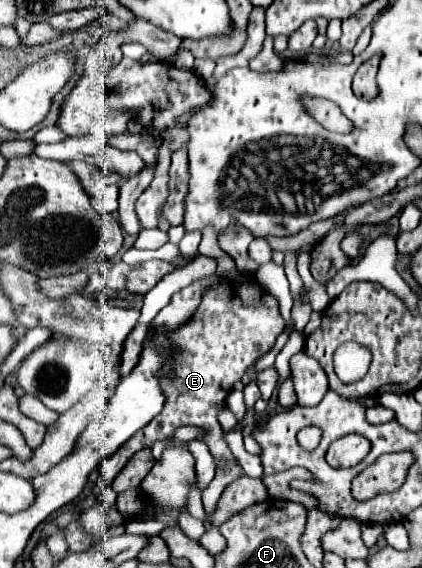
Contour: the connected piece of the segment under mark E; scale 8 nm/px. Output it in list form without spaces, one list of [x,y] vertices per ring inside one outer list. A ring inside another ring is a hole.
[[[248,277],[234,279],[234,283],[228,281],[228,285],[224,281],[218,289],[206,293],[194,321],[174,333],[174,343],[180,347],[180,353],[170,359],[170,373],[174,381],[166,383],[166,409],[162,409],[162,413],[154,417],[154,421],[150,421],[142,433],[136,433],[130,441],[126,441],[118,453],[100,463],[100,477],[112,485],[118,471],[136,451],[152,447],[156,441],[170,441],[172,431],[180,425],[198,425],[208,431],[208,435],[202,439],[210,445],[216,465],[234,461],[234,455],[222,437],[222,427],[216,415],[224,405],[224,399],[230,395],[232,385],[240,381],[245,371],[274,347],[282,329],[284,319],[278,313],[276,297],[266,293],[260,283],[250,281]]]

